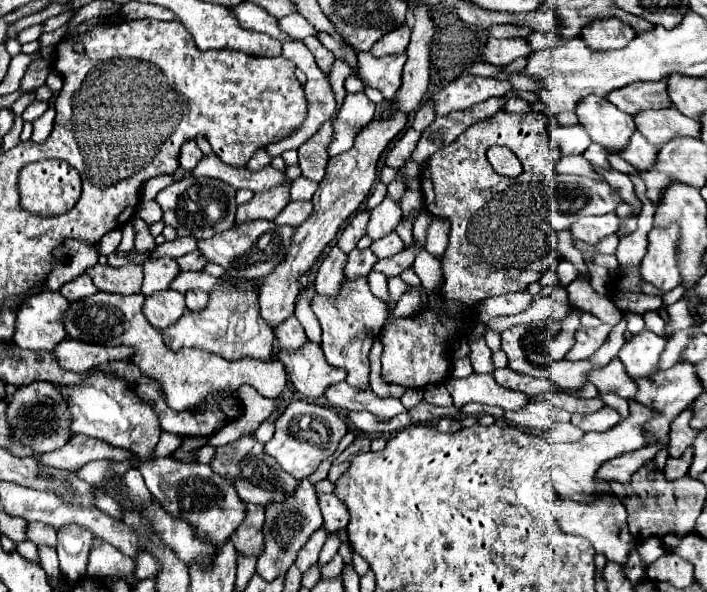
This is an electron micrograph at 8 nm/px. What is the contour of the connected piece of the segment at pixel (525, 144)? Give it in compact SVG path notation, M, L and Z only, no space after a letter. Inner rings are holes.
M498 112L490 120L476 122L470 128L466 128L450 146L438 150L426 164L422 172L422 192L420 190L406 190L402 216L408 218L414 214L414 218L420 214L422 208L426 208L432 216L446 218L450 222L450 242L446 252L442 254L442 266L440 260L426 250L420 250L414 260L414 272L422 280L422 288L426 290L438 290L442 296L450 300L462 302L466 308L474 310L478 302L482 302L488 296L500 296L508 292L520 292L526 290L530 282L540 280L540 276L548 270L548 252L556 250L558 238L556 232L548 224L548 204L552 200L550 190L536 190L536 186L544 187L552 182L556 176L556 162L558 152L550 150L550 132L546 128L548 116L546 114L508 114ZM492 144L506 144L522 162L524 172L518 178L506 178L494 172L490 162L486 160L486 150Z

